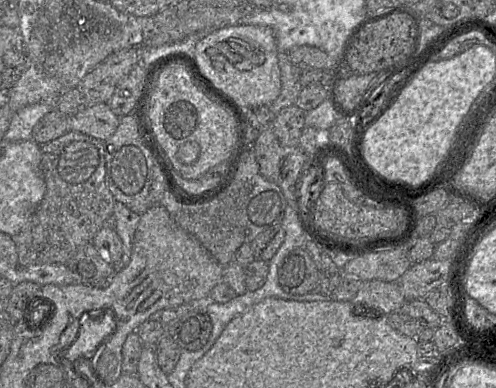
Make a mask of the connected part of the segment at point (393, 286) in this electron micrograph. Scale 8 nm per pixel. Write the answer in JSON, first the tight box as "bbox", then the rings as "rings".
{"bbox":[349,280,406,315],"rings":[[[383,280],[363,281],[356,296],[349,300],[354,304],[366,302],[374,308],[376,315],[391,315],[399,311],[406,299],[398,282]]]}

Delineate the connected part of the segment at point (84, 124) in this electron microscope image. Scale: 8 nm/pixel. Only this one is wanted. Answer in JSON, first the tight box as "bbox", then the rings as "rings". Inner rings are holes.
{"bbox":[70,103,119,140],"rings":[[[108,103],[88,105],[70,117],[70,129],[100,140],[107,140],[119,124],[117,116]]]}

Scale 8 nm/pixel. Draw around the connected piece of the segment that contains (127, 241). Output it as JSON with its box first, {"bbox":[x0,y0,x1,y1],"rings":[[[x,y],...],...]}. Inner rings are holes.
{"bbox":[113,202,140,267],"rings":[[[115,202],[113,227],[122,240],[122,257],[119,267],[125,267],[131,258],[132,244],[140,215],[121,202]]]}

